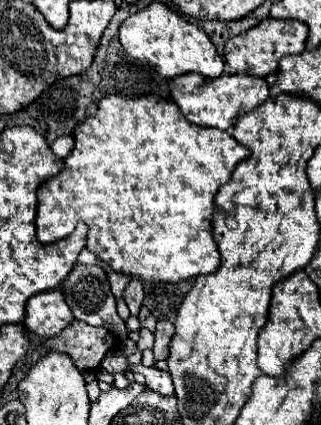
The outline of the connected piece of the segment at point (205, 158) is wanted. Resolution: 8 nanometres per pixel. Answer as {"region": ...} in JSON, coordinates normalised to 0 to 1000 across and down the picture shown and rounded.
{"region":[[[480,221],[442,231],[330,226],[312,235],[305,264],[231,301],[231,348],[199,372],[193,405],[125,433],[112,555],[131,574],[162,574],[212,555],[243,518],[262,518],[274,532],[268,584],[361,640],[455,664],[536,668],[673,640],[685,598],[660,560],[667,461],[717,424],[735,386],[773,367],[773,348],[710,311],[592,292],[536,235]]]}

